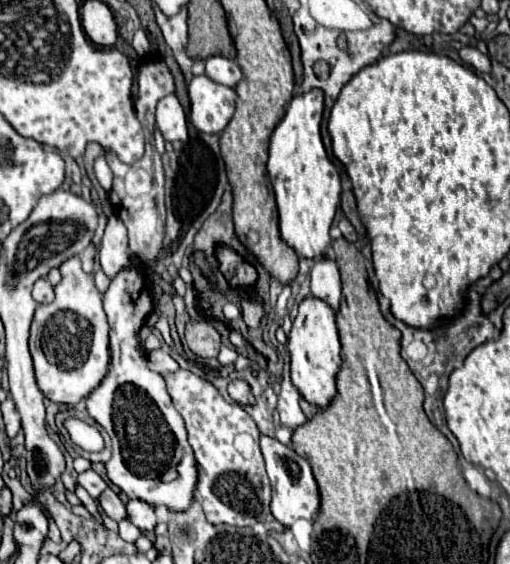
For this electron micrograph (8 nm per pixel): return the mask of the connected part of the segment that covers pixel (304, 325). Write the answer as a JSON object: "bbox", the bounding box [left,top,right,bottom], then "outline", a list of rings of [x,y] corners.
{"bbox":[288,298,342,410],"outline":[[[304,298],[288,336],[290,378],[298,394],[318,410],[324,410],[336,396],[336,376],[342,366],[338,330],[332,308],[318,298]]]}

